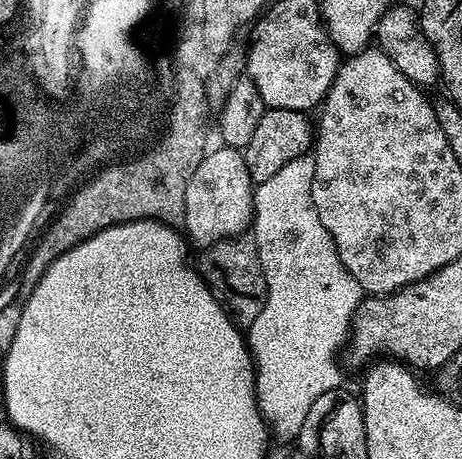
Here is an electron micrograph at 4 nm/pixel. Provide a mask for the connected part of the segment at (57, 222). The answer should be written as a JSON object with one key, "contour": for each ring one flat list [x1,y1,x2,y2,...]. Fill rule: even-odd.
{"contour":[[195,83,195,91,191,91,191,103,183,103,183,107,179,107,179,123,172,127,170,138,158,154,152,155,151,160,137,165,139,171,135,171,135,179,97,181,86,191,80,192,79,196,71,191,69,198,73,201,73,207,58,212,51,228,40,237,39,244,32,249,27,259,27,268,21,280,22,290,30,293,51,268,52,261,110,227,152,219,166,227,182,228,185,221,185,191,189,189,189,181,205,154,203,142,207,139,207,111,209,102,203,98,199,83]]}

